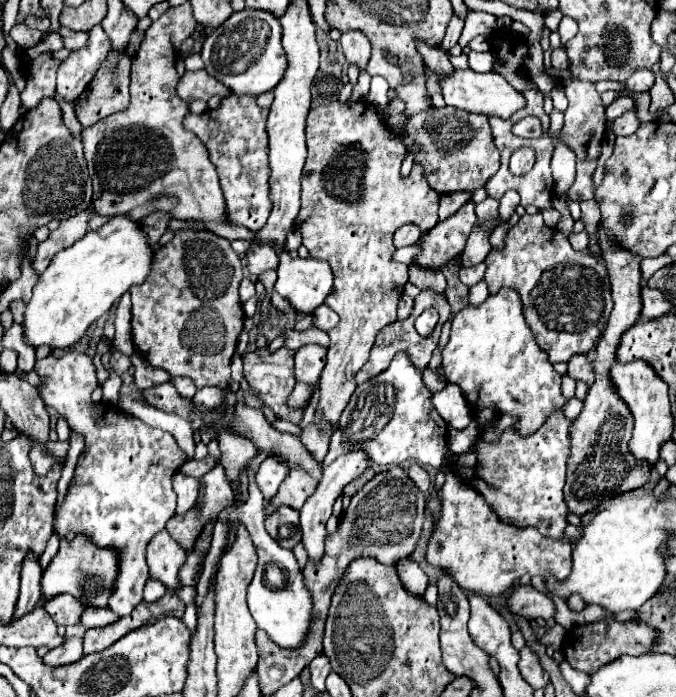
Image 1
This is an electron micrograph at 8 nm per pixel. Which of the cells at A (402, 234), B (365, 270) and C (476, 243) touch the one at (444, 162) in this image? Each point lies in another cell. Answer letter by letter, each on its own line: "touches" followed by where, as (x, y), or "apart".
A: apart
B: touches (426, 179)
C: apart

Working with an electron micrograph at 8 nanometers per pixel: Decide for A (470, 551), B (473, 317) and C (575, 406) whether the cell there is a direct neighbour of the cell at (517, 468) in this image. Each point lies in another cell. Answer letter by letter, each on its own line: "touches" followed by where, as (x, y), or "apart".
A: touches (498, 515)
B: touches (539, 426)
C: touches (566, 415)

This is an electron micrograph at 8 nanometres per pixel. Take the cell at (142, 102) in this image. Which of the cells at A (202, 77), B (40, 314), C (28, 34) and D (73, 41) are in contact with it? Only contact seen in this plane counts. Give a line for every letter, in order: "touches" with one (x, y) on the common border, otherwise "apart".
A: touches (177, 92)
B: touches (117, 213)
C: apart
D: apart

